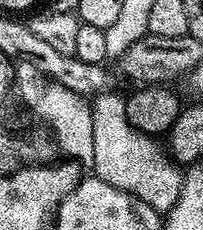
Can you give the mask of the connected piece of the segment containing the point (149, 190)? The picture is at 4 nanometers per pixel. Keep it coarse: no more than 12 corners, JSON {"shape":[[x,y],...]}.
{"shape":[[116,90],[91,101],[102,182],[167,214],[181,165],[126,118]]}

